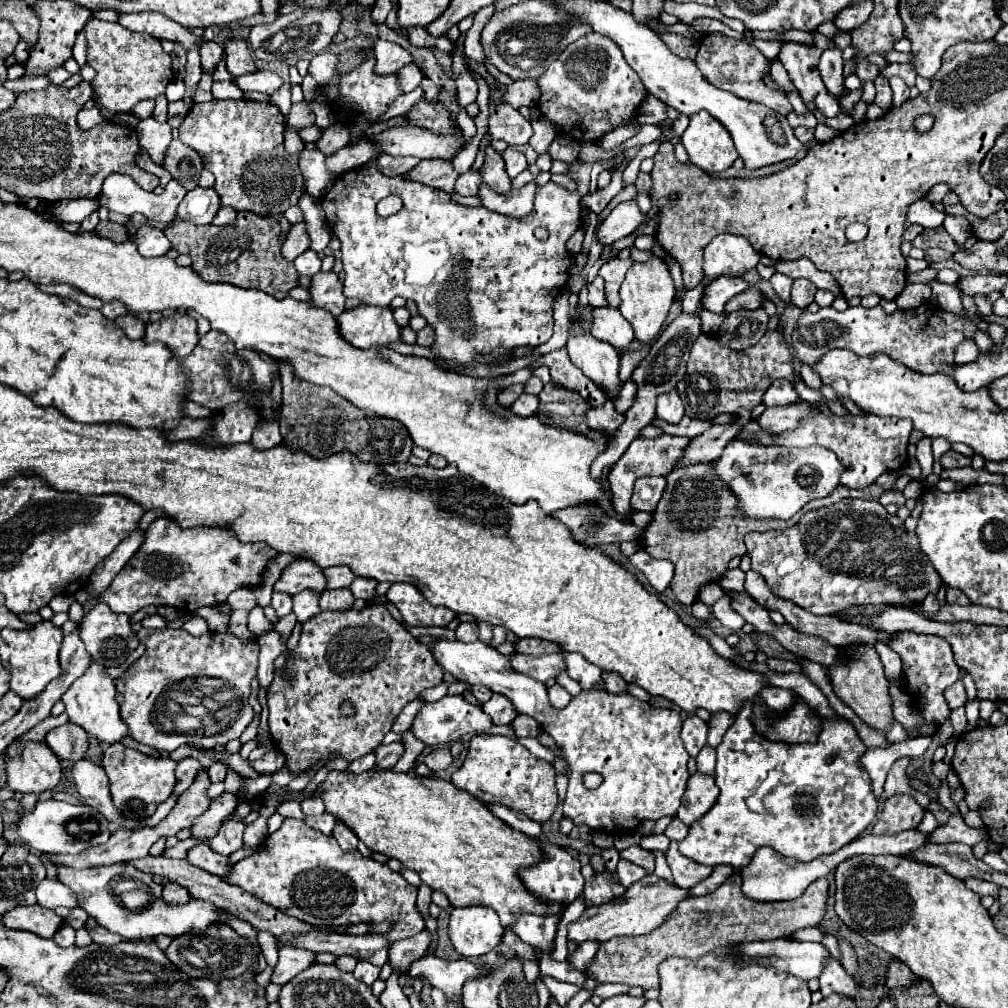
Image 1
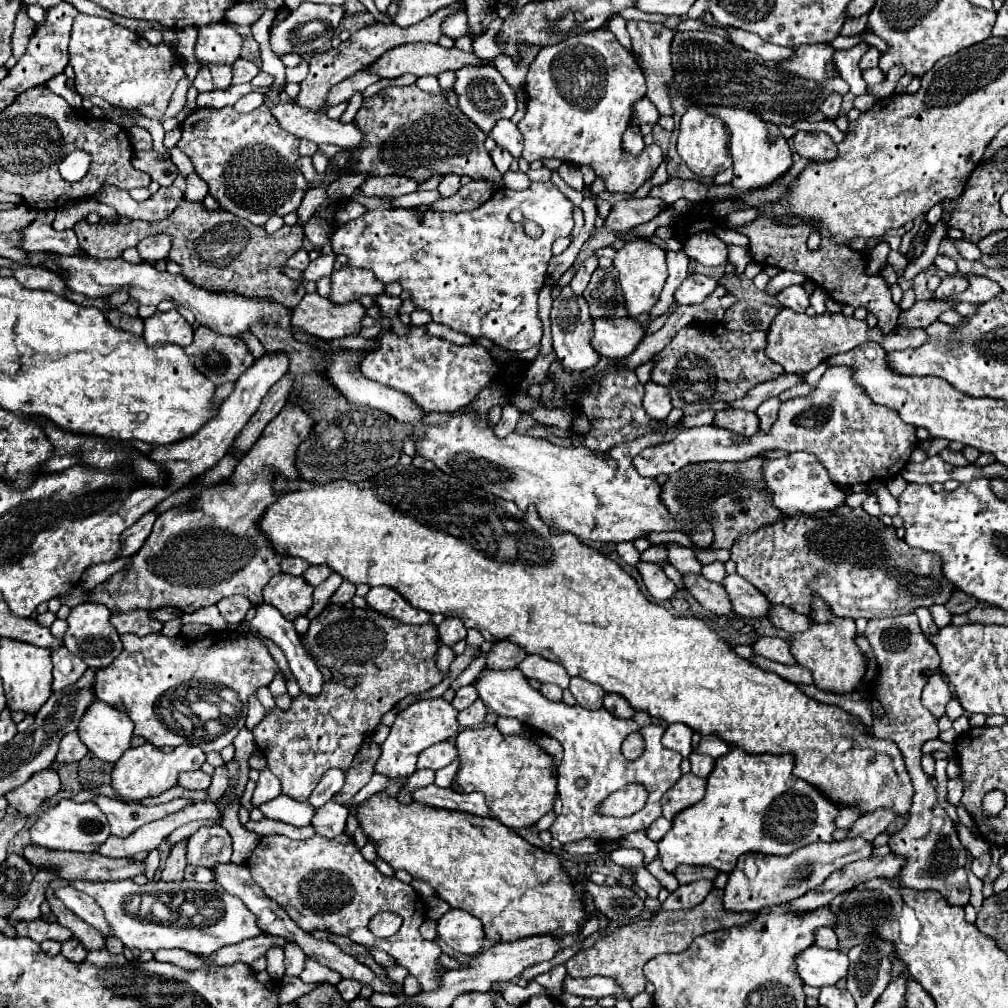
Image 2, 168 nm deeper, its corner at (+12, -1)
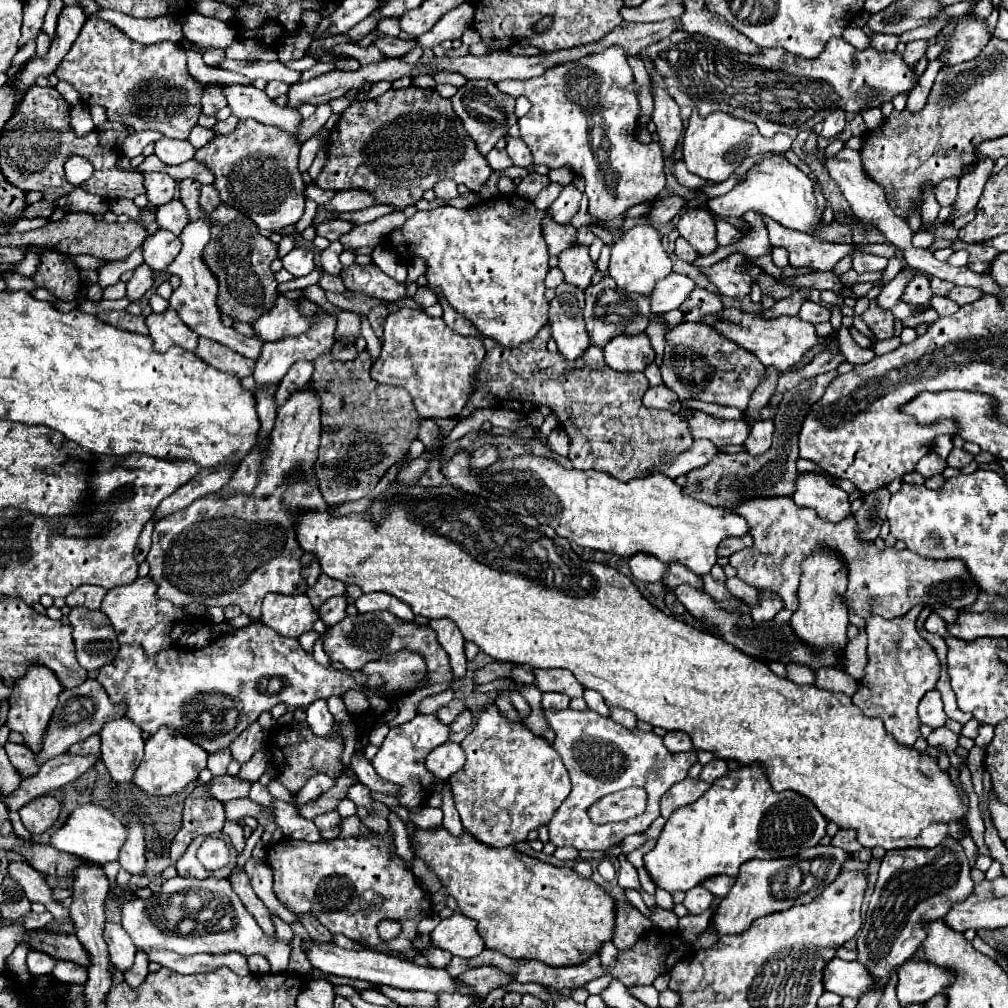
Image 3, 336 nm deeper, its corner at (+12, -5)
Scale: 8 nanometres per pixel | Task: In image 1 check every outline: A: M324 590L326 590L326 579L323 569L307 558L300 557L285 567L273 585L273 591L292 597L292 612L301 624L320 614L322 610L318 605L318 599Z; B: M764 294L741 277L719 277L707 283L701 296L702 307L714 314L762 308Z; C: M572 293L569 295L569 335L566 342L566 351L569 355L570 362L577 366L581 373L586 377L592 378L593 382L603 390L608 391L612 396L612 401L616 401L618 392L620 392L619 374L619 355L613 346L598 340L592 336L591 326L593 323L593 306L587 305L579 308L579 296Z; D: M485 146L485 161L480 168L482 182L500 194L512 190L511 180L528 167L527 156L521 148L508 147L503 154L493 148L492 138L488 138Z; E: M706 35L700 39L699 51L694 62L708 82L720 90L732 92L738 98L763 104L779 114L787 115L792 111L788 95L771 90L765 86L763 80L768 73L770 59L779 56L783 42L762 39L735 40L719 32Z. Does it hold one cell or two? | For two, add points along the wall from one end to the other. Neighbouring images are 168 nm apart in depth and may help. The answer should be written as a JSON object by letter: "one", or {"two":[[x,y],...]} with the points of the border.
{"A":{"two":[[319,595],[310,589],[304,589],[292,597]]},"B":{"two":[[752,287],[743,289],[731,297],[724,304],[724,312]]},"C":"one","D":{"two":[[502,154],[501,157],[506,174],[511,179]]},"E":{"two":[[747,42],[753,44],[769,59]]}}

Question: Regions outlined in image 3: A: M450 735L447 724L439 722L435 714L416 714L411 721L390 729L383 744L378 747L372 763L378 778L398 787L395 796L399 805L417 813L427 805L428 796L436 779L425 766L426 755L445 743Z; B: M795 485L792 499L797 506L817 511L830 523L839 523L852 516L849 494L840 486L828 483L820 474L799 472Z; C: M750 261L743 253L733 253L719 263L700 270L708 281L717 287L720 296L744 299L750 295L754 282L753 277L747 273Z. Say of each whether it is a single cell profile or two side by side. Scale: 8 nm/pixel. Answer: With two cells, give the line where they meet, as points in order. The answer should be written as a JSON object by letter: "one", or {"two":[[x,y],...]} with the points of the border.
{"A":"one","B":"one","C":"one"}

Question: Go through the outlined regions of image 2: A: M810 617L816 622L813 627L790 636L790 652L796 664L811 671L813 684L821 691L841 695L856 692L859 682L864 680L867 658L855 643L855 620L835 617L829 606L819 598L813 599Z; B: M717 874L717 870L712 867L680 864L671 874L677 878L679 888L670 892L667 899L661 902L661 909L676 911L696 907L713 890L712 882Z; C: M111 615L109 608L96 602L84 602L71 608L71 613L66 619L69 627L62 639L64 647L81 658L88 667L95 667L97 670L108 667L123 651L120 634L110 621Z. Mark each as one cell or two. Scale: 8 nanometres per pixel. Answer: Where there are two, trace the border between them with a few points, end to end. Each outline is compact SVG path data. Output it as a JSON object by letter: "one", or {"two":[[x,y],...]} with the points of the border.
{"A":"one","B":{"two":[[712,881],[703,878],[679,886]]},"C":"one"}

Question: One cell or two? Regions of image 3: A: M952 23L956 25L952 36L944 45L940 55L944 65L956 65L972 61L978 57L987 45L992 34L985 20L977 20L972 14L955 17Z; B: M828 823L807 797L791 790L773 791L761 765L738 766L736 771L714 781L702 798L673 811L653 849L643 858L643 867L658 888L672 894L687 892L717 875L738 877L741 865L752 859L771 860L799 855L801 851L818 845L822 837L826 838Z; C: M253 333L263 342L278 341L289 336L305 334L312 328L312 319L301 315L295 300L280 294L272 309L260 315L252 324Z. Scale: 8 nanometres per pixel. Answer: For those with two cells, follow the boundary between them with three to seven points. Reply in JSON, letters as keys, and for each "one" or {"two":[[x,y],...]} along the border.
{"A":"one","B":"one","C":"one"}

